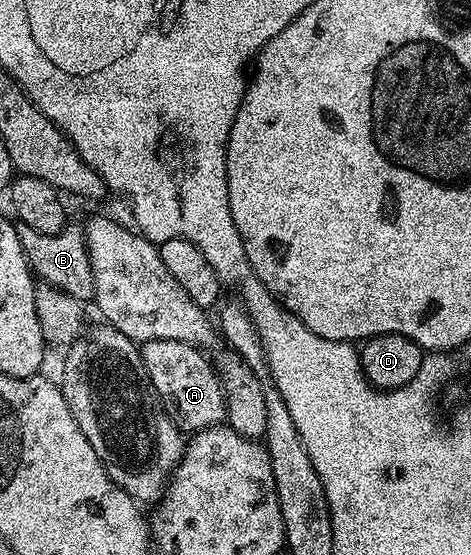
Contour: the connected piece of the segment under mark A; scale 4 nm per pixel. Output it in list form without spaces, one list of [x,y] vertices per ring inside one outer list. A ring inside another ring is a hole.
[[[150,341],[140,347],[144,368],[165,412],[188,433],[219,427],[226,419],[220,376],[204,355],[201,348],[182,341]]]

